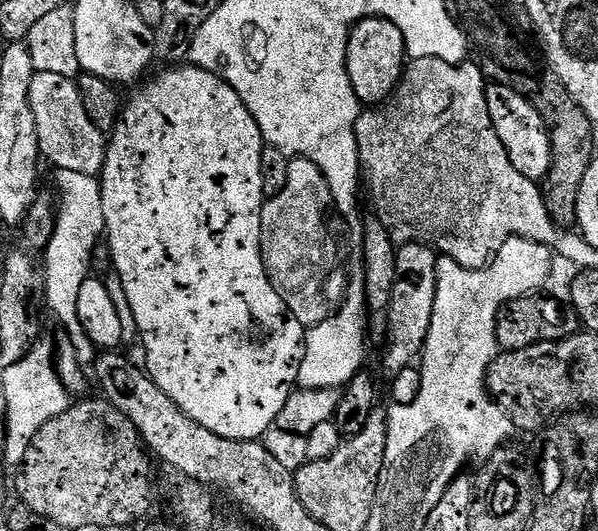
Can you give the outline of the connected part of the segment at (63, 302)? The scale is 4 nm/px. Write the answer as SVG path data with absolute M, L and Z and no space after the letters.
M57 169L53 173L56 191L56 211L54 214L54 233L44 253L44 275L46 277L45 307L58 315L63 324L65 335L70 337L79 353L91 351L90 340L84 334L84 326L80 326L80 318L76 314L76 301L80 299L80 286L91 279L90 263L94 260L94 247L103 243L106 235L104 222L104 198L102 197L102 181L98 176L80 174L80 170Z

